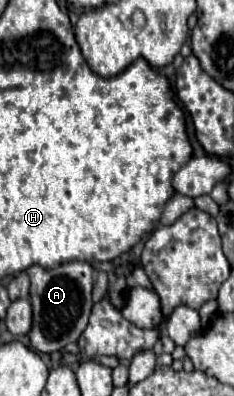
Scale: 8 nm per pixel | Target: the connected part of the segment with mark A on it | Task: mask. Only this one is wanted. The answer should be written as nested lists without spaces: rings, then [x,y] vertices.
[[[65,262],[55,268],[43,268],[35,264],[27,268],[27,274],[31,278],[29,296],[33,306],[33,326],[29,330],[31,348],[45,354],[61,352],[67,344],[79,340],[91,316],[93,268],[87,262]]]

